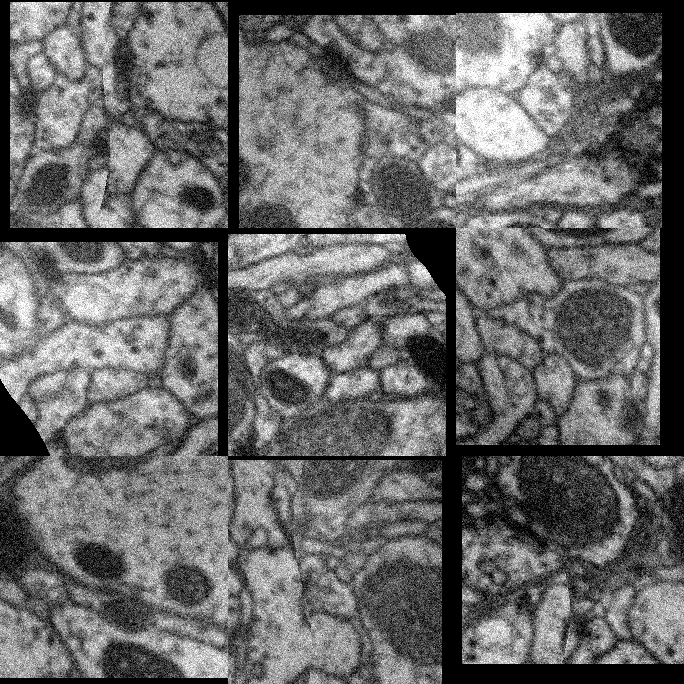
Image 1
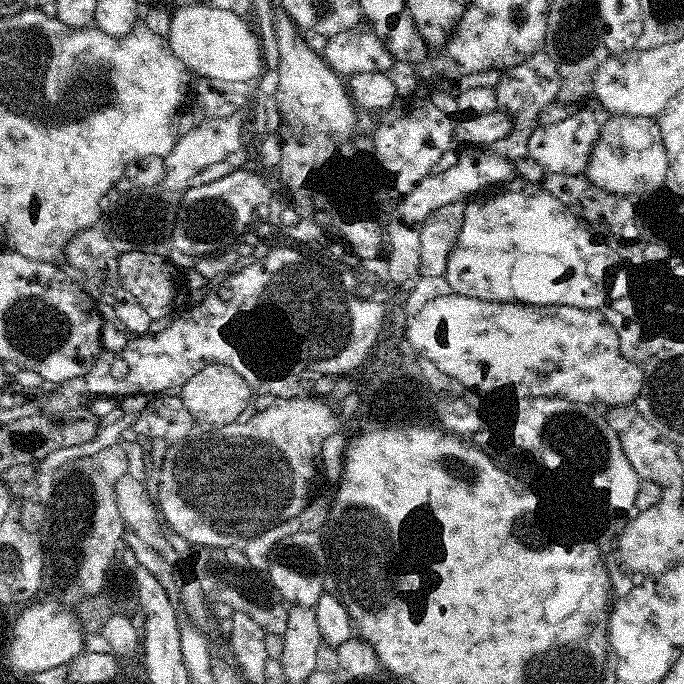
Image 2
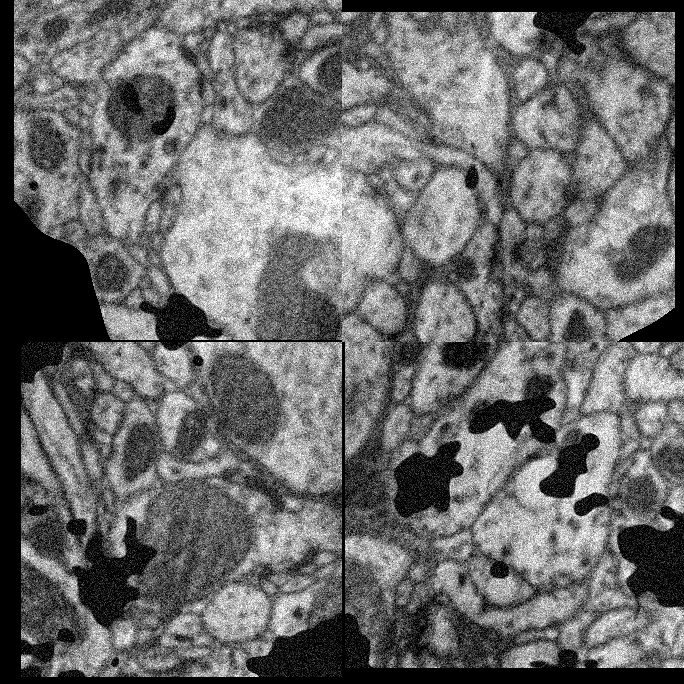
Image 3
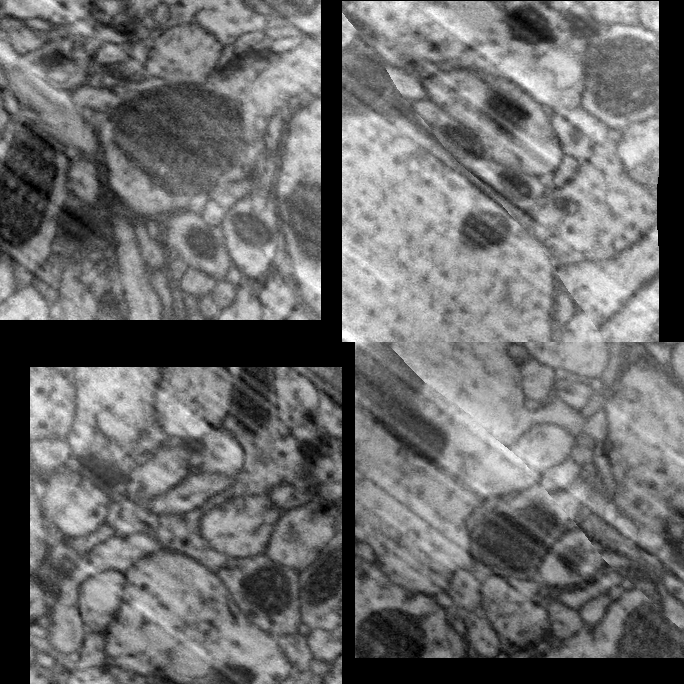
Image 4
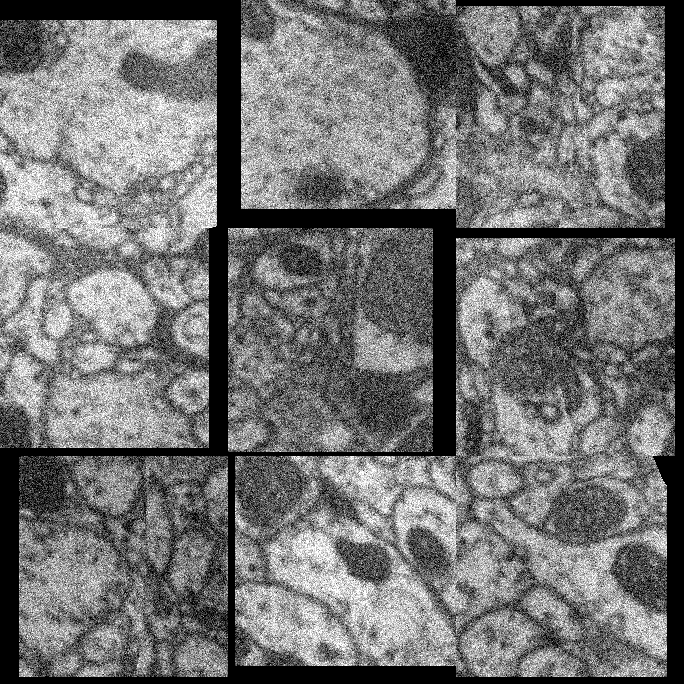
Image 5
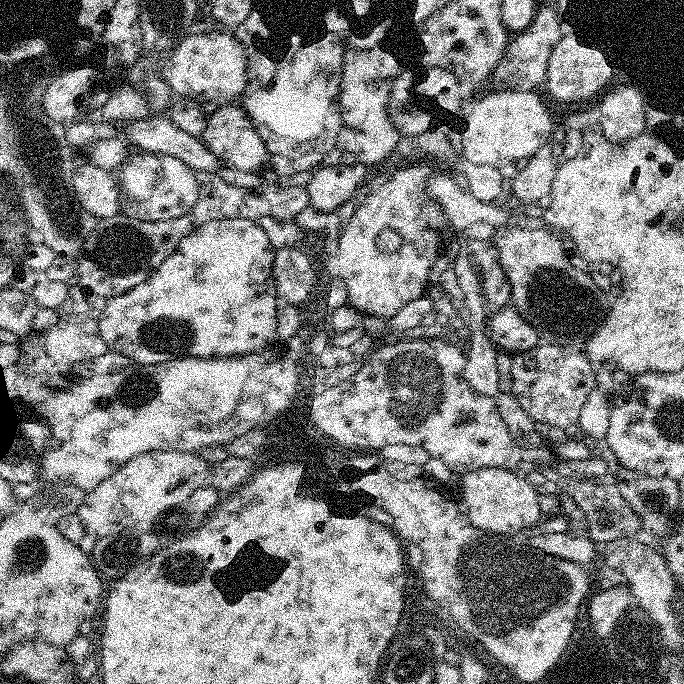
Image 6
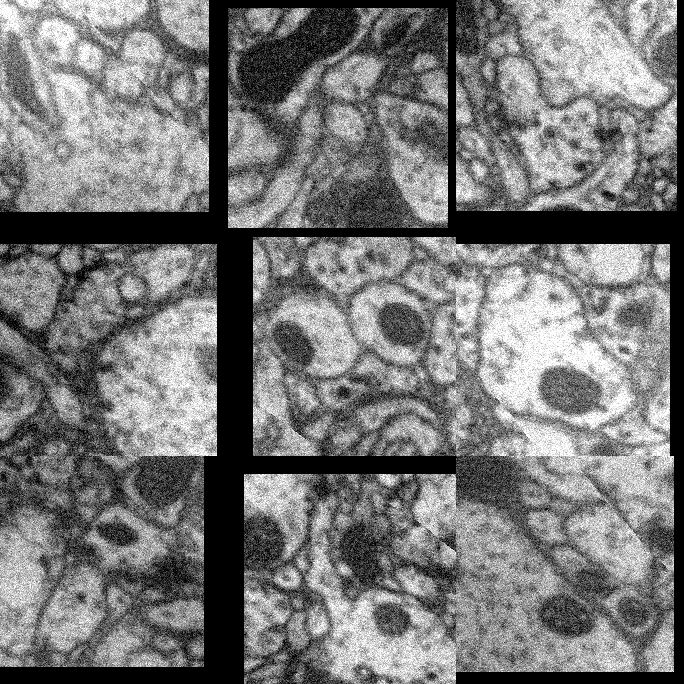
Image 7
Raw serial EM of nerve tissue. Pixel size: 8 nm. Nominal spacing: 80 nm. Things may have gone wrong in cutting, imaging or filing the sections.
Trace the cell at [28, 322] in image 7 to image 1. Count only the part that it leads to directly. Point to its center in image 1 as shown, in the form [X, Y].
[330, 643]

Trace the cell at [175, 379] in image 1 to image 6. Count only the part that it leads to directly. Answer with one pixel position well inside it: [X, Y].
[210, 67]

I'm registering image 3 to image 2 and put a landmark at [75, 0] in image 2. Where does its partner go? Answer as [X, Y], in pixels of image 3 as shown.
[360, 341]

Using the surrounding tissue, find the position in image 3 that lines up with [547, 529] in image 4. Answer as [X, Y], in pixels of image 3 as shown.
[337, 107]

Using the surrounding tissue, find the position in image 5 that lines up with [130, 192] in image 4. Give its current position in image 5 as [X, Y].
[389, 351]

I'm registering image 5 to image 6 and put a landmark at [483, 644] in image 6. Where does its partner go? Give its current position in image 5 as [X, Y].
[354, 310]

